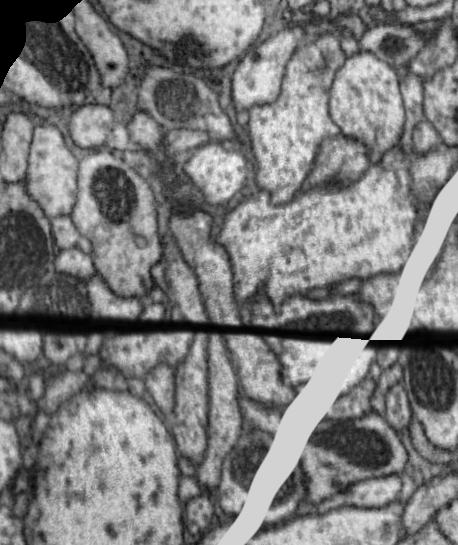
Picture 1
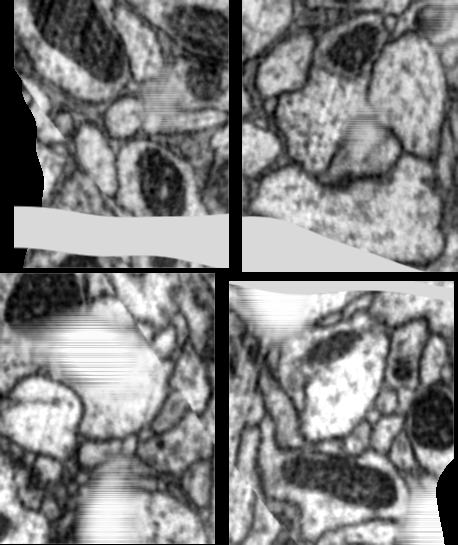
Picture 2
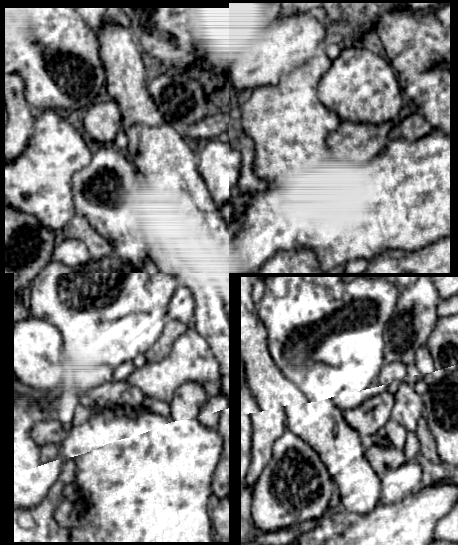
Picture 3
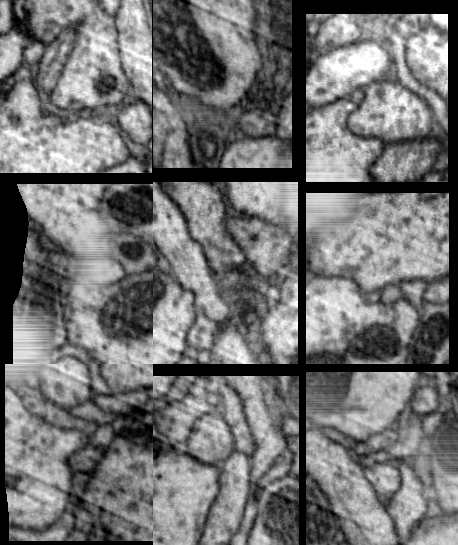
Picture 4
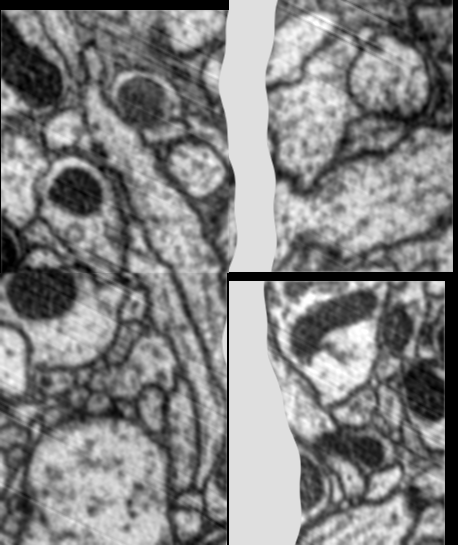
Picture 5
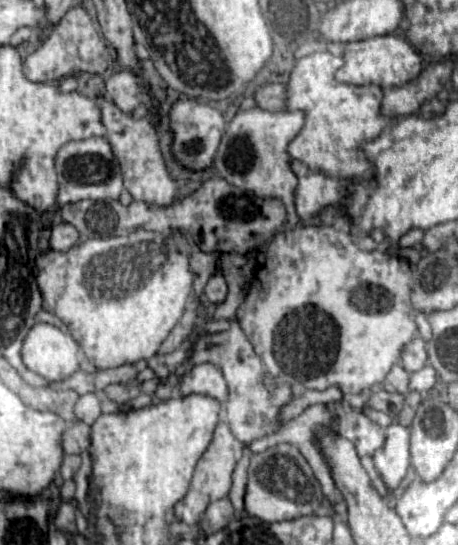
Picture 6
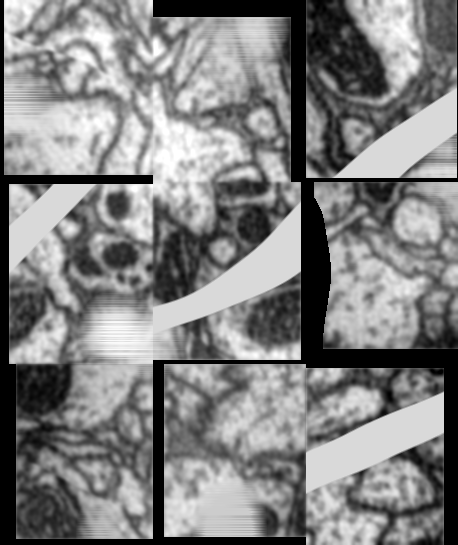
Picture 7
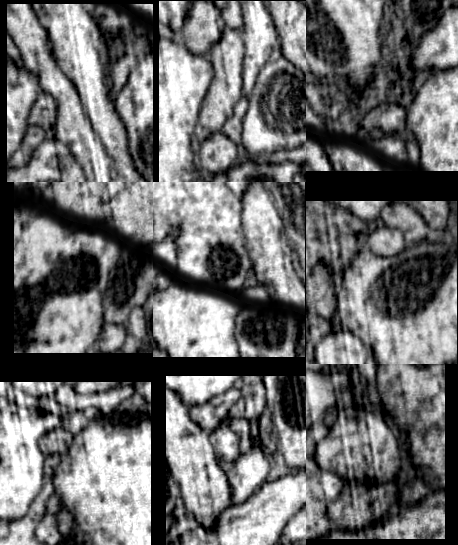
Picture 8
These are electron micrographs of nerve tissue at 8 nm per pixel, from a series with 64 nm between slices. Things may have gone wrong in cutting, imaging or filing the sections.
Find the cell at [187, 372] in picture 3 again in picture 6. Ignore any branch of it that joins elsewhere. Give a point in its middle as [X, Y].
[253, 411]

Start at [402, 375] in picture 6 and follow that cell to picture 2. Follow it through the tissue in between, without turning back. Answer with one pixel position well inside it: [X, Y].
[402, 454]

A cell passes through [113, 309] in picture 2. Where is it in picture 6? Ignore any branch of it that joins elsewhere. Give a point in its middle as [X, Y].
[65, 237]

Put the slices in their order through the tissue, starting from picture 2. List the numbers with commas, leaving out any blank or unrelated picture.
2, 1, 5, 3, 8, 4, 7, 6

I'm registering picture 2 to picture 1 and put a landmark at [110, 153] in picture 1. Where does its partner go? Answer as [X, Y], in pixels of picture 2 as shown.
[147, 135]

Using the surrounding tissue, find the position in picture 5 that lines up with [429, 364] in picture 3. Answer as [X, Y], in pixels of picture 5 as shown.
[429, 350]

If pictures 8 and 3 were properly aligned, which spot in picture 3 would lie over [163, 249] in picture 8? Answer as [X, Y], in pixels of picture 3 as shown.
[13, 62]

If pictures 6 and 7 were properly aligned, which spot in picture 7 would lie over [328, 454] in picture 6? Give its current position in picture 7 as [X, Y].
[92, 504]

